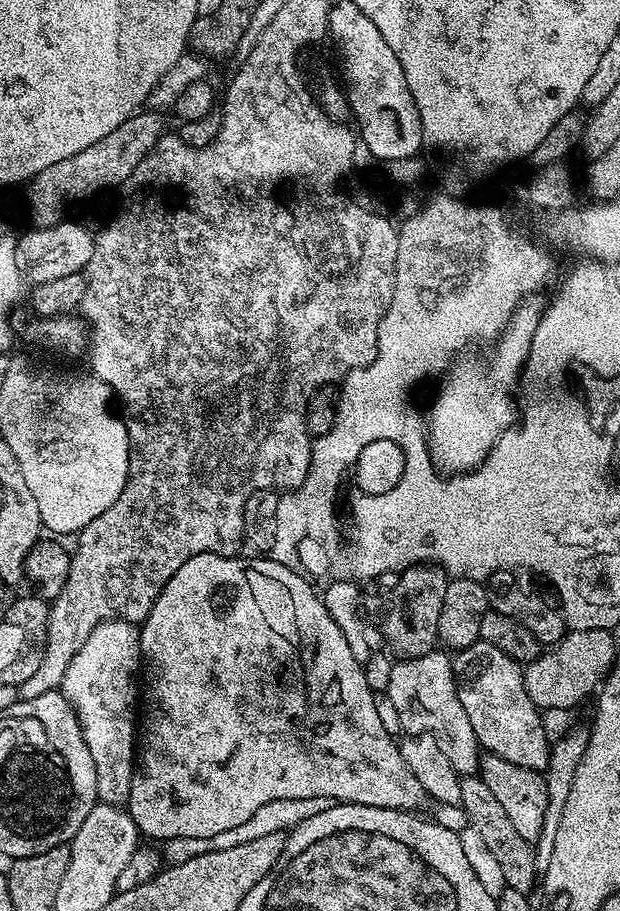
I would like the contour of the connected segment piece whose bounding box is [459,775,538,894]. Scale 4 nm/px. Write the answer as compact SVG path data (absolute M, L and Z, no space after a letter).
M479 775L463 777L460 785L464 793L459 805L467 814L469 825L479 831L483 840L486 841L487 849L498 858L507 887L527 894L534 893L535 888L537 891L538 869L533 841L522 838L522 834L514 830L514 825L510 822L506 810L494 799L493 792L486 786L486 782L480 780Z

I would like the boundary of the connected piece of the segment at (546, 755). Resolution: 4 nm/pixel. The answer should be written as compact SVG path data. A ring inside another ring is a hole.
M479 639L475 644L455 653L454 671L458 698L466 710L466 715L470 717L470 726L474 726L474 734L481 749L498 758L506 758L506 762L515 762L516 765L526 766L535 772L544 772L548 766L552 744L542 724L541 709L532 701L524 685L524 668L520 663L502 654L498 646L490 646L490 642Z

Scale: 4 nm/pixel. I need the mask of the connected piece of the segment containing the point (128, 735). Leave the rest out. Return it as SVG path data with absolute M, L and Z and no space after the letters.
M104 620L92 629L86 642L74 654L66 674L60 682L59 691L68 699L68 707L75 712L86 750L94 758L96 771L96 799L101 804L127 805L134 761L138 756L138 677L142 672L140 654L140 629L127 620Z

